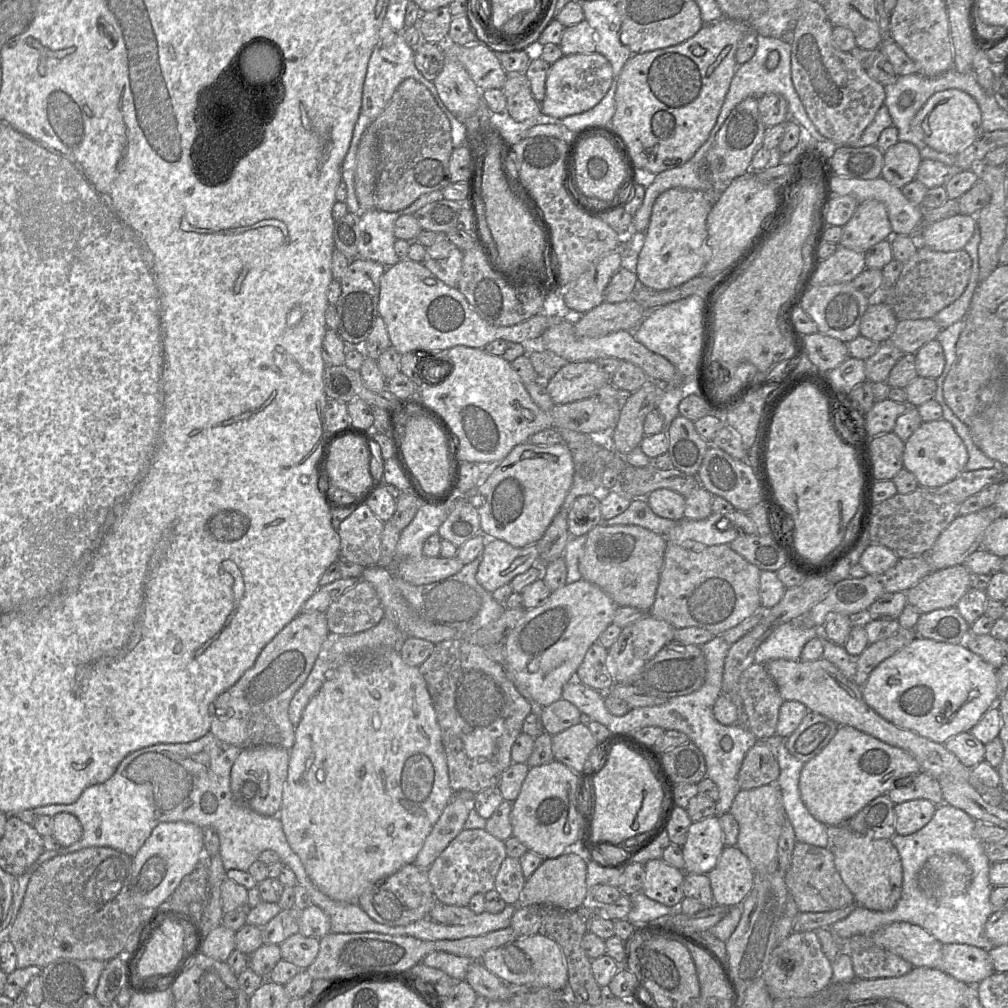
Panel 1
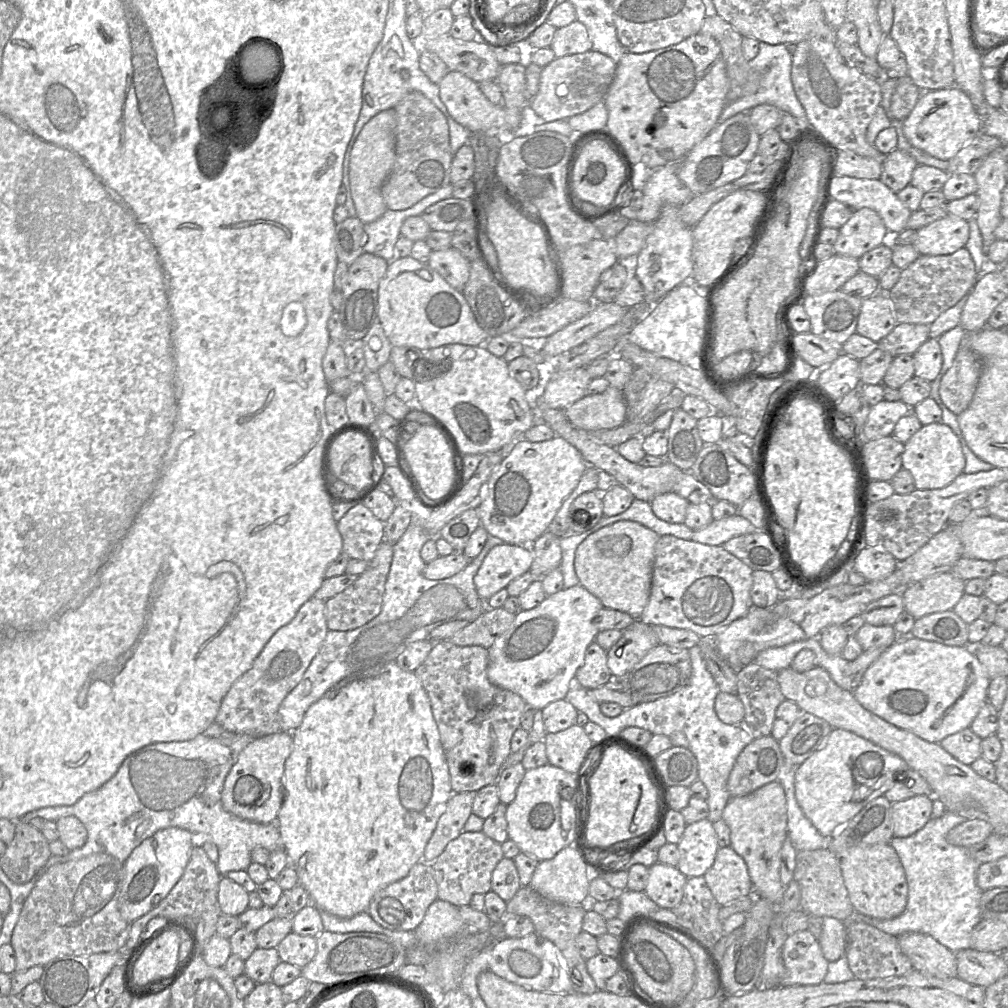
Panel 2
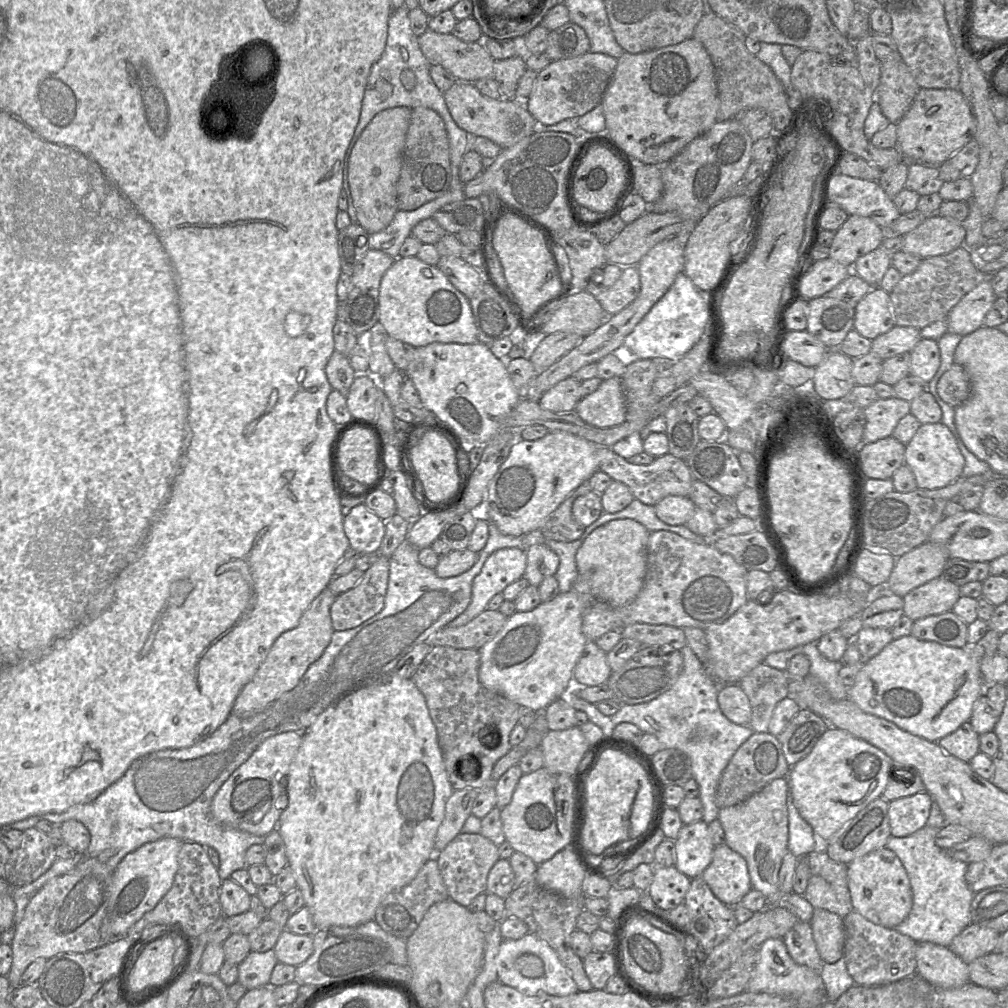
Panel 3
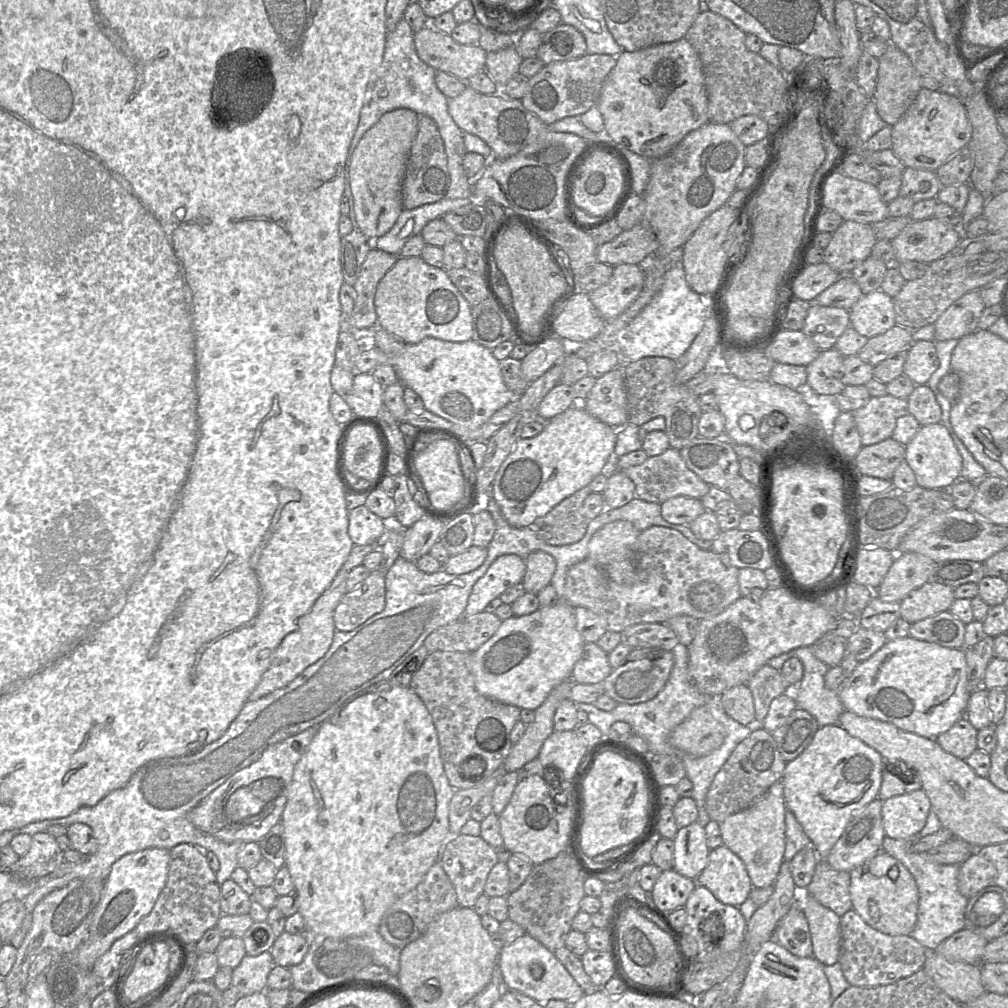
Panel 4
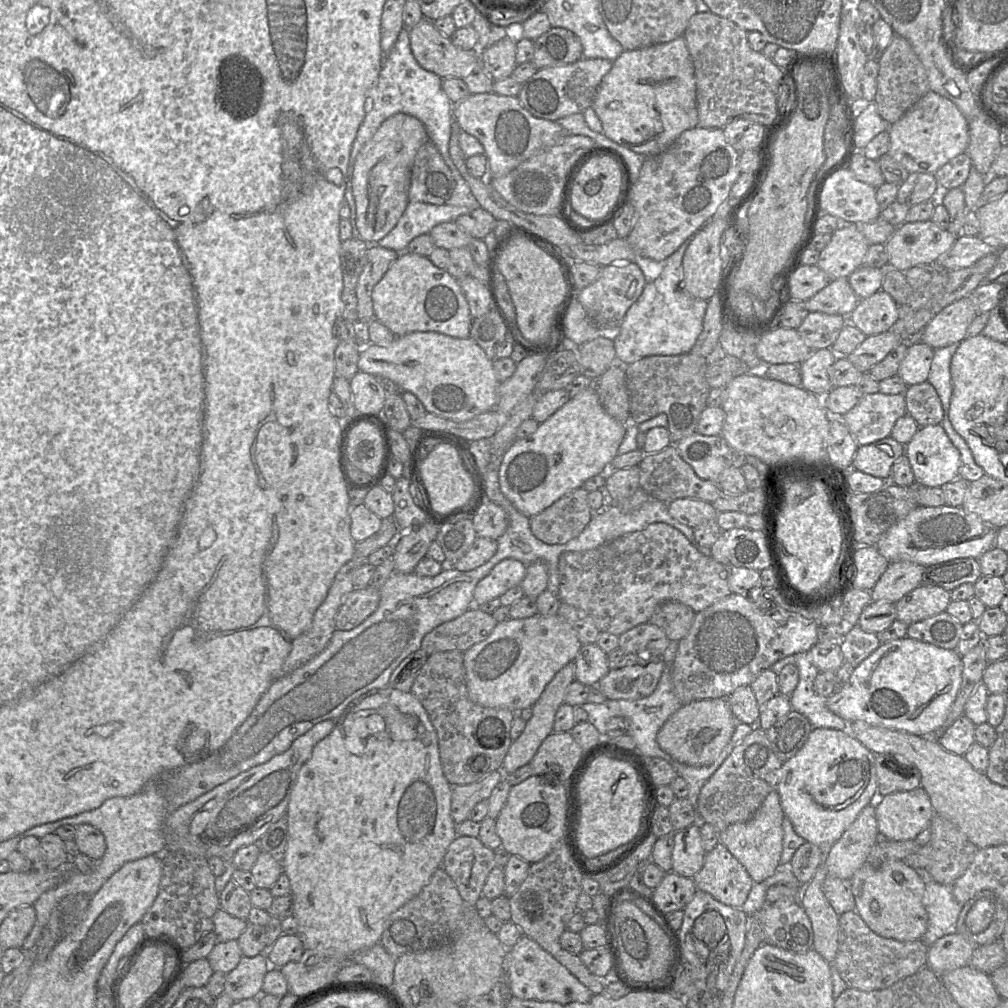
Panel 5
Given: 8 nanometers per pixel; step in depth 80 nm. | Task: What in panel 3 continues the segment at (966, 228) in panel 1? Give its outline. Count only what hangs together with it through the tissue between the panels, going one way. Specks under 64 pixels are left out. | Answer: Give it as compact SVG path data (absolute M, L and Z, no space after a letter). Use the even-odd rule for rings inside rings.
M934 214L904 235L902 251L920 259L930 258L963 246L965 238L966 230L962 223Z

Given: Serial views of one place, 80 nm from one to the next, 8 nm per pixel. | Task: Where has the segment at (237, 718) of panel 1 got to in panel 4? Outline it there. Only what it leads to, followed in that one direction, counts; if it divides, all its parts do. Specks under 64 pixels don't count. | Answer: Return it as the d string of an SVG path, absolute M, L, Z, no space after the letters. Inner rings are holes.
M341 568L329 587L315 601L310 611L300 617L297 629L283 638L282 642L271 656L271 662L268 669L262 675L259 684L252 691L249 697L250 700L260 699L275 690L287 686L307 667L317 662L326 654L330 648L333 640L333 634L336 630L333 619L334 611L341 598L348 592L348 574L349 571Z

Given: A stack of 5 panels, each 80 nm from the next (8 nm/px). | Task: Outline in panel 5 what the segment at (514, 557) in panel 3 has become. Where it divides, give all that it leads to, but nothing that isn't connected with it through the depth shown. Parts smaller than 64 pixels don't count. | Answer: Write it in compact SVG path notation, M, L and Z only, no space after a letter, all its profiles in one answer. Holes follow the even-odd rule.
M512 558L496 564L490 573L478 582L474 590L474 605L479 606L499 598L509 589L521 584L526 575L526 566Z

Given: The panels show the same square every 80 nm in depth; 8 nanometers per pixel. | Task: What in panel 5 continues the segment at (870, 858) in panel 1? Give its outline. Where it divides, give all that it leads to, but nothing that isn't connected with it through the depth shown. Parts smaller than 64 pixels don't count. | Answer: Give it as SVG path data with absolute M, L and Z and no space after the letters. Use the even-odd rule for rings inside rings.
M902 860L881 867L863 864L852 876L855 911L876 934L899 941L920 940L927 929L925 883L917 870Z

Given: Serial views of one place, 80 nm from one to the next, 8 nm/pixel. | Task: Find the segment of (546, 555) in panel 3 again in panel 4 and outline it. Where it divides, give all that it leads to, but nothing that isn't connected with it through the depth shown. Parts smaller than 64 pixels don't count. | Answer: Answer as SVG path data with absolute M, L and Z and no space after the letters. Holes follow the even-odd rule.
M535 551L525 558L526 572L522 584L526 592L537 595L538 592L550 584L556 571L555 558L543 551Z

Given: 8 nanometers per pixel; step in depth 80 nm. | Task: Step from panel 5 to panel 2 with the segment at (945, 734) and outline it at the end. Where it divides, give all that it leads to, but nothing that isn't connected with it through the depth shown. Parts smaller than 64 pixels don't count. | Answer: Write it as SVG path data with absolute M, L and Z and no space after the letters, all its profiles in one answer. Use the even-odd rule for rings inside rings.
M968 727L945 737L939 744L957 760L971 765L982 756L981 742L982 739Z

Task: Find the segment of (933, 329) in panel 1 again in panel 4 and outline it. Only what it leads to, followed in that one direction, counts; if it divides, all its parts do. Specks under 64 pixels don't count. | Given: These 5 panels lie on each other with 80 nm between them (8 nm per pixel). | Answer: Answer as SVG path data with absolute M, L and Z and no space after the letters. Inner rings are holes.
M894 325L886 332L869 338L857 356L874 367L892 355L908 350L912 343L912 331Z

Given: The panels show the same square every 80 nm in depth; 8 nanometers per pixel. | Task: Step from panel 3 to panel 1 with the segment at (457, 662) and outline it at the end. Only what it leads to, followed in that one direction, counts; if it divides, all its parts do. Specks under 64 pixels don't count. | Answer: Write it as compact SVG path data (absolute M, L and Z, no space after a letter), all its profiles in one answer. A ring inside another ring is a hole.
M461 638L447 639L436 643L431 654L418 668L425 679L440 727L453 797L459 791L470 791L476 794L486 788L498 786L502 773L512 764L511 748L517 736L522 732L524 719L532 712L531 704L520 694L504 667L487 655L484 647L468 643Z

